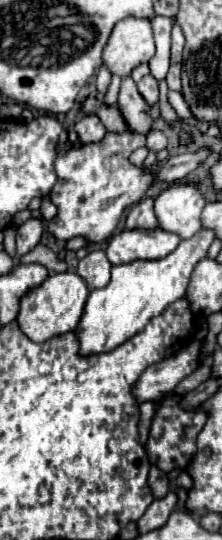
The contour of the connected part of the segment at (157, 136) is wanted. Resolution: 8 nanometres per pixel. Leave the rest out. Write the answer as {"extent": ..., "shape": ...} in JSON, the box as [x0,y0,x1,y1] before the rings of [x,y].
{"extent":[146,130,166,152],"shape":[[[152,130],[148,136],[146,136],[146,148],[152,150],[152,152],[160,152],[166,148],[166,136],[160,132],[160,130]]]}

